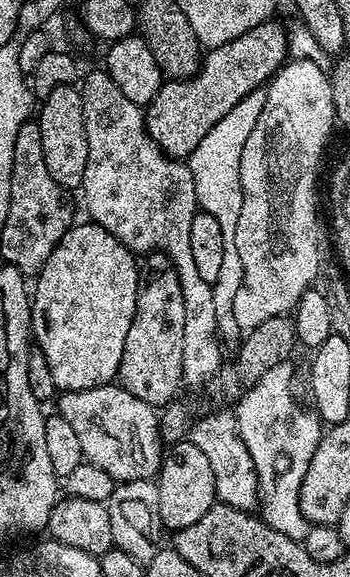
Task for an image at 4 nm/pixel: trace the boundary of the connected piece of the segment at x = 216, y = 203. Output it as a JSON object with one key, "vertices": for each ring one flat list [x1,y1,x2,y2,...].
{"vertices":[[264,91,248,92,242,100,199,142,192,156,188,157,187,163,193,171,195,182,195,194,200,211,211,214,223,230,226,238,235,234,235,226,239,222,239,210,243,210,243,198,245,191,241,189,241,159,243,158,243,146,247,146,247,138,251,130,255,130,255,122,259,122,259,114,263,114]]}

